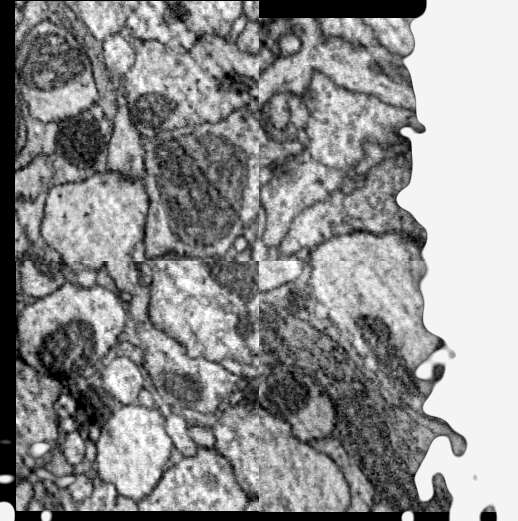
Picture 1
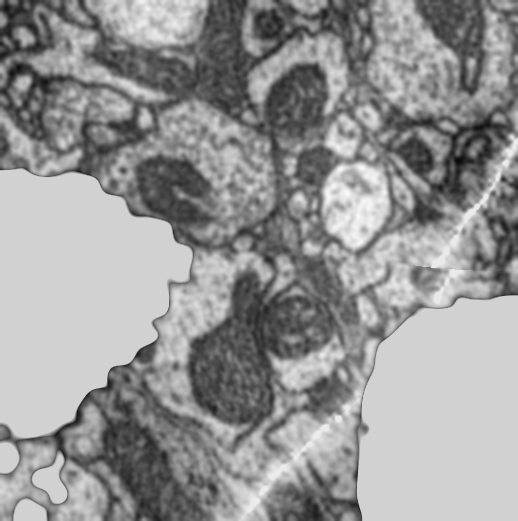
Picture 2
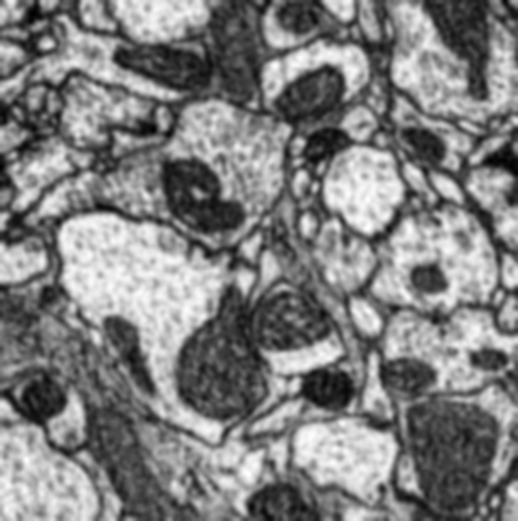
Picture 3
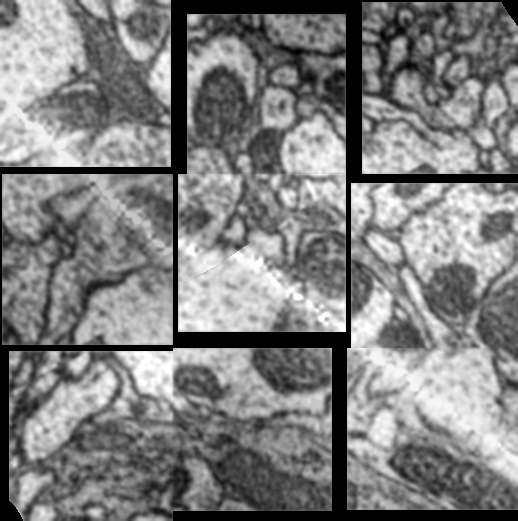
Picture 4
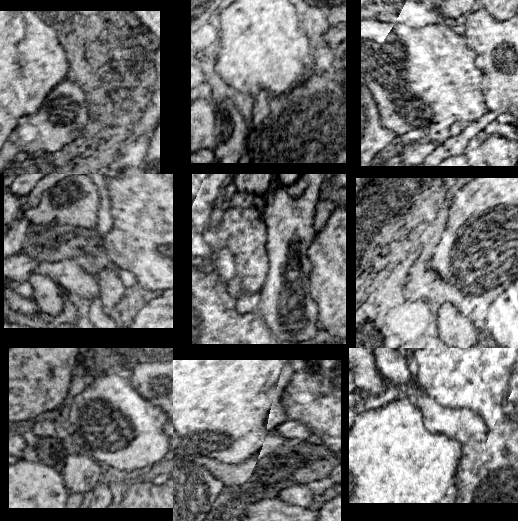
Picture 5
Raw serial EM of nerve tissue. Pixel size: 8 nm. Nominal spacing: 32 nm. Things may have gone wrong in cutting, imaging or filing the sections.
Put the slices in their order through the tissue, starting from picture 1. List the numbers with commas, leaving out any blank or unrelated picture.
1, 3, 4, 2, 5

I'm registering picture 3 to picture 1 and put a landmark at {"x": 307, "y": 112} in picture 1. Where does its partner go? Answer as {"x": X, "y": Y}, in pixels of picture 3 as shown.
{"x": 61, "y": 103}

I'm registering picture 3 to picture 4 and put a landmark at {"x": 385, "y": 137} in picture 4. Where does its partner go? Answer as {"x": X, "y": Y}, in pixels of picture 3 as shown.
{"x": 447, "y": 219}

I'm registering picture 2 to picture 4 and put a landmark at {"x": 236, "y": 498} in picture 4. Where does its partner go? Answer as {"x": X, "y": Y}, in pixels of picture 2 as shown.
{"x": 112, "y": 466}

